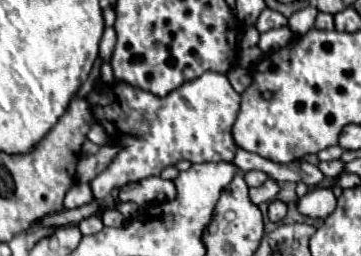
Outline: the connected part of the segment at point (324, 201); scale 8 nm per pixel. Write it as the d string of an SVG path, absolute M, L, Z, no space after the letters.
M329 187L313 189L297 201L297 211L311 219L325 219L336 208L337 198Z

